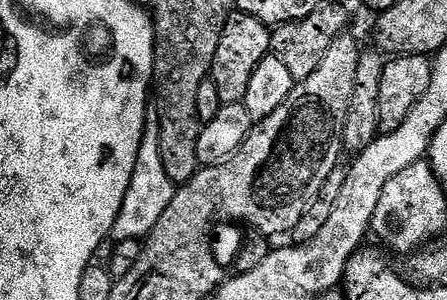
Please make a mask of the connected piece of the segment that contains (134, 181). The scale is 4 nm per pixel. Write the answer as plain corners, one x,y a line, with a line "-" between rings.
149,111
145,115
145,134
141,136
139,159
135,163
135,171
131,175
131,187
127,187
127,195
123,199
123,207
115,219
115,227
111,234
114,242
127,239
145,239
149,232
159,223
159,215
167,211
175,192
173,180
163,167
161,154
161,118
156,112

